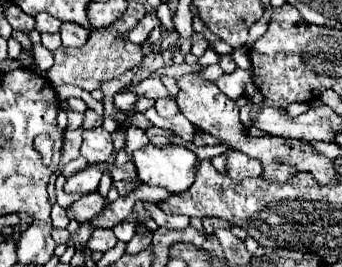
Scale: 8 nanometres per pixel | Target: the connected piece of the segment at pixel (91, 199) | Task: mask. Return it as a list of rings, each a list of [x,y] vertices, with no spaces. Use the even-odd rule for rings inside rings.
[[[90,193],[74,201],[74,205],[68,209],[68,217],[76,219],[78,223],[84,223],[92,219],[96,213],[100,213],[102,207],[104,207],[104,197],[100,193]]]

